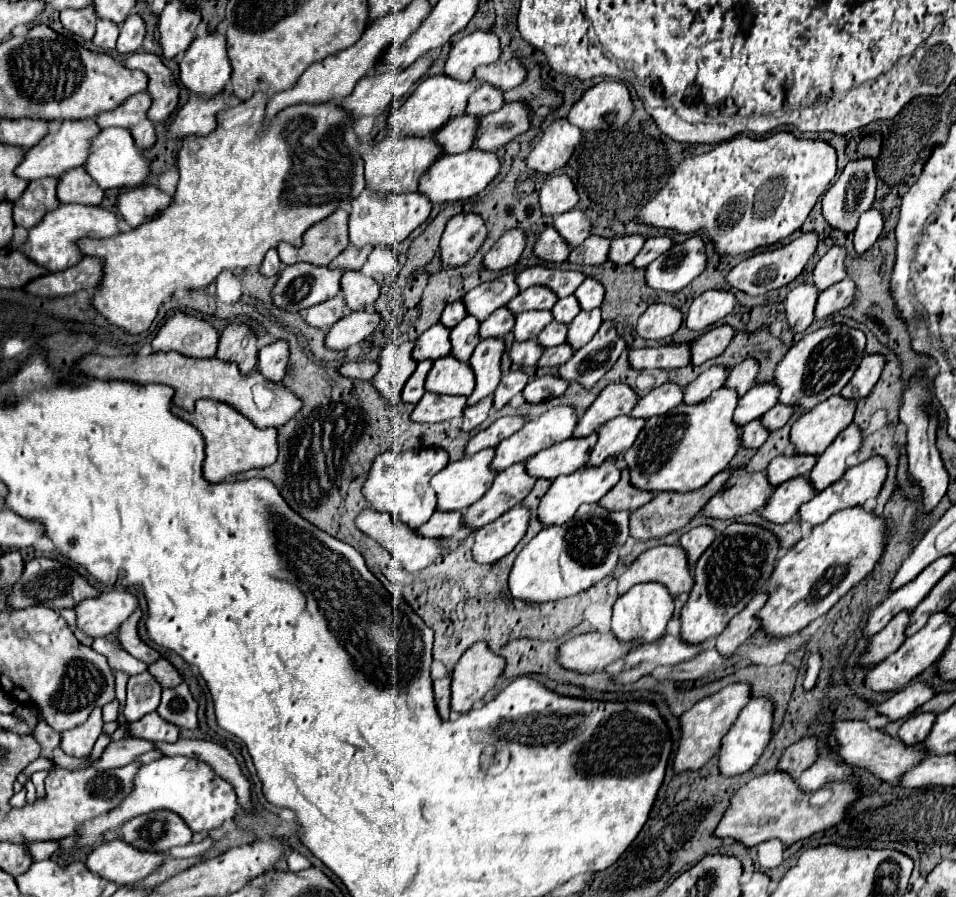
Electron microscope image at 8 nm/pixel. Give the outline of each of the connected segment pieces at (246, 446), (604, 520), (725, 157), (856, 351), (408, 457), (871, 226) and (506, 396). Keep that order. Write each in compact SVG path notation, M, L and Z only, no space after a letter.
M198 400L194 416L190 418L194 428L204 436L204 464L202 472L208 482L222 482L230 474L246 472L252 468L270 466L276 460L276 428L256 428L248 418L230 408L228 404L214 400Z
M584 504L576 512L572 520L568 520L562 526L546 526L540 530L538 536L534 536L516 556L514 566L510 570L508 578L508 588L510 594L518 600L530 602L530 604L542 604L542 602L552 602L552 600L562 600L568 596L576 596L582 590L590 588L592 584L600 582L606 574L610 574L618 562L618 550L624 546L628 540L628 512L608 512L600 508L598 504Z
M778 132L762 140L738 136L730 142L718 144L706 154L684 158L672 172L668 184L652 200L648 200L640 212L636 212L634 222L676 230L686 236L706 234L714 252L720 256L748 254L758 248L772 246L796 232L834 176L836 150L824 140L798 140L790 132Z
M846 324L822 326L816 332L806 334L786 352L786 356L778 362L774 370L774 384L780 388L778 404L790 404L794 408L812 410L830 396L840 394L840 390L850 382L854 370L862 360L864 344L864 332Z
M424 448L424 450L400 452L396 456L392 452L384 452L384 454L376 456L376 460L372 462L372 468L368 470L368 480L364 480L362 494L372 510L388 512L392 516L392 520L400 520L408 528L418 528L424 524L424 520L428 520L436 512L436 494L430 488L430 478L434 474L438 474L446 464L448 464L448 454L442 448Z
M870 208L860 216L860 222L854 230L854 252L860 256L864 254L880 236L882 232L882 216L876 208Z
M520 370L504 374L496 392L494 392L494 408L500 410L502 406L506 406L512 400L512 396L516 396L518 392L524 390L526 384L528 384L528 376Z

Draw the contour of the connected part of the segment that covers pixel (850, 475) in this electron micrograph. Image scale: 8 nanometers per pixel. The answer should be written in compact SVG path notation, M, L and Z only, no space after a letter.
M870 458L864 464L856 464L852 468L848 468L848 472L844 472L842 480L836 480L834 484L830 484L824 492L818 492L810 502L804 504L804 508L800 508L800 516L798 522L800 524L810 524L810 526L818 526L822 522L826 522L834 512L838 510L846 510L846 508L854 508L854 506L862 506L868 498L876 498L882 484L886 480L886 462L882 458Z

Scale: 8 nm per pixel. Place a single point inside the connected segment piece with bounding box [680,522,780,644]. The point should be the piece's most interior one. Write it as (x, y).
(736, 567)

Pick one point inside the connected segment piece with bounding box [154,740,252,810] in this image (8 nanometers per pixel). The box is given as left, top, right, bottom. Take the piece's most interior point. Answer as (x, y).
(224, 764)

